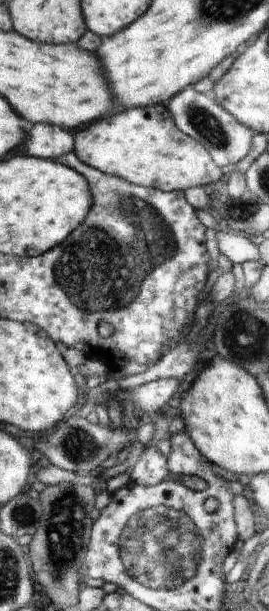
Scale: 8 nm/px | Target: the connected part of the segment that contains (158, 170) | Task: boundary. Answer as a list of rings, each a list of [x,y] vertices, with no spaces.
[[[166,102],[136,107],[132,112],[115,111],[86,126],[86,130],[80,130],[73,138],[73,152],[82,163],[136,185],[182,193],[194,187],[204,188],[208,182],[216,184],[220,178],[220,168],[209,151],[181,131]]]

